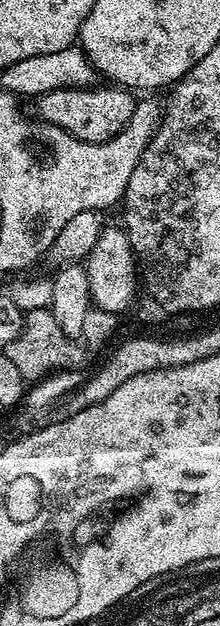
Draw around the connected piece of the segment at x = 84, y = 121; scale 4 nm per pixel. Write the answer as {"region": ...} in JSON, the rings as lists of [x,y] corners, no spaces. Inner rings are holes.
{"region":[[[121,86],[113,88],[60,88],[54,92],[46,92],[40,97],[40,117],[50,120],[55,126],[67,130],[75,138],[92,144],[102,144],[114,140],[129,125],[138,101],[133,100],[134,93]]]}

